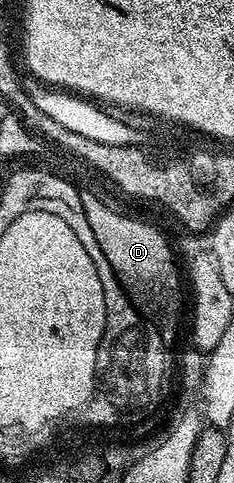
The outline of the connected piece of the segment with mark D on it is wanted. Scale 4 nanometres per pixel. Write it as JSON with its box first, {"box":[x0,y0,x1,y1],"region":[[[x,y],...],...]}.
{"box":[84,196,185,342],"region":[[[91,196],[84,197],[86,204],[87,217],[91,221],[91,227],[94,228],[95,234],[99,237],[99,242],[103,246],[101,254],[109,262],[113,274],[119,279],[119,284],[123,292],[131,299],[135,305],[135,311],[148,325],[151,325],[163,336],[164,340],[171,342],[179,332],[179,319],[185,316],[185,288],[179,285],[179,268],[175,265],[175,256],[171,253],[171,244],[154,228],[151,224],[146,224],[146,219],[124,220],[123,217],[115,216],[114,212],[107,211],[103,205]]]}

